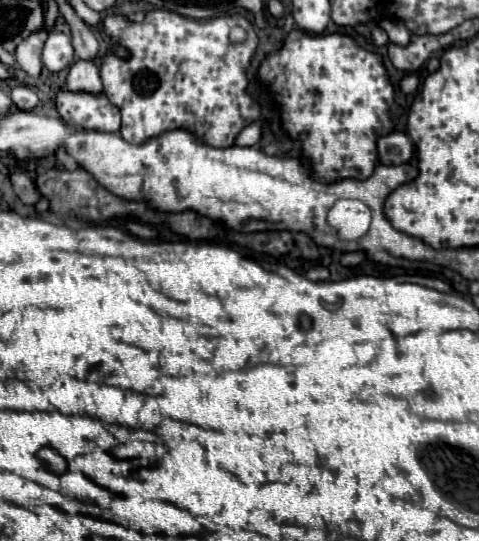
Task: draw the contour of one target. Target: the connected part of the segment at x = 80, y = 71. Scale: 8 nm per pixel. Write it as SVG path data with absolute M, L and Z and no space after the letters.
M75 61L69 69L69 75L67 75L67 89L85 89L87 93L101 93L103 87L101 87L101 79L99 79L99 69L95 63L91 61Z

